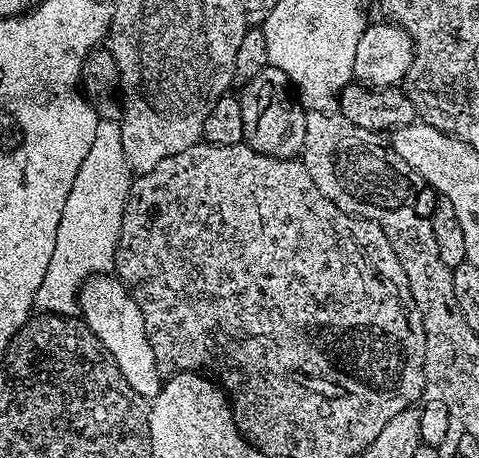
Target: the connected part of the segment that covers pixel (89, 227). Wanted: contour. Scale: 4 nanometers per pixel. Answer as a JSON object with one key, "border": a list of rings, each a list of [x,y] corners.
{"border":[[[102,118],[97,122],[95,140],[87,159],[83,159],[75,183],[71,183],[71,195],[67,195],[55,235],[55,252],[51,255],[51,263],[47,263],[43,283],[39,283],[35,302],[38,310],[72,314],[81,284],[90,277],[108,274],[114,268],[121,234],[121,212],[125,210],[130,184],[131,170],[123,152],[121,126],[112,118]]]}

